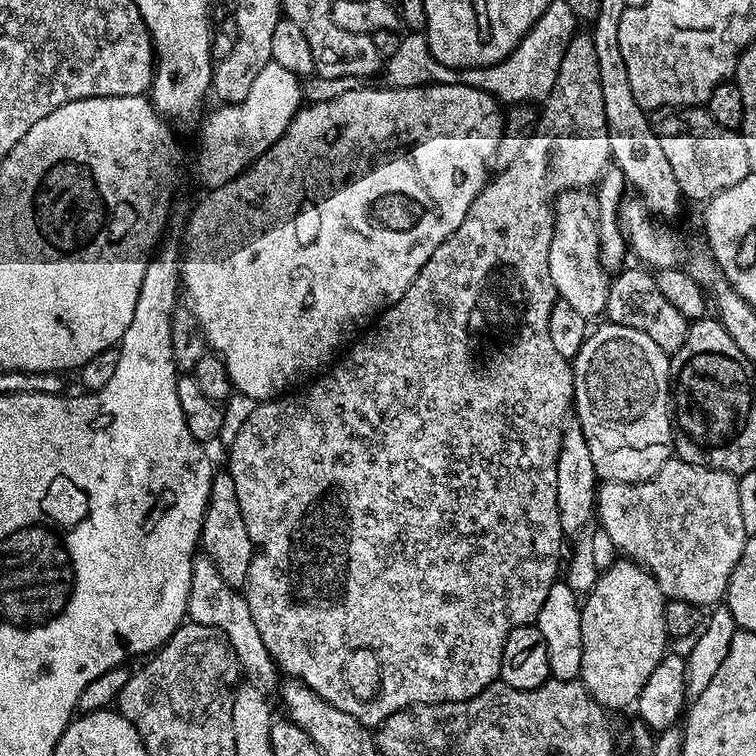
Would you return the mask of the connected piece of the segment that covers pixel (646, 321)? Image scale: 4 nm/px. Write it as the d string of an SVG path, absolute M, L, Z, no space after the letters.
M625 267L611 277L608 298L604 307L607 319L618 326L630 326L630 330L642 330L666 353L679 350L688 337L689 321L678 314L671 302L658 290L658 282L651 271L643 267Z

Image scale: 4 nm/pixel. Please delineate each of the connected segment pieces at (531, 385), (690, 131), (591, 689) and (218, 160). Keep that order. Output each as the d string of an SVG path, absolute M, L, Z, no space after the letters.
M580 30L570 38L570 44L566 48L565 57L562 58L553 89L550 90L549 96L542 101L542 107L539 109L538 119L534 125L536 136L529 135L527 137L529 140L521 146L520 153L497 176L495 173L484 185L483 190L476 195L466 218L462 218L462 226L458 226L458 230L454 230L450 234L450 238L446 238L446 242L442 242L442 246L438 246L438 250L434 250L434 254L430 254L426 266L422 266L422 270L414 278L414 282L406 290L406 294L402 294L398 303L385 308L376 317L371 327L343 353L343 356L345 355L344 361L341 364L339 362L333 363L323 375L309 383L313 384L305 392L293 391L291 394L257 403L254 414L250 414L246 426L242 426L238 438L234 438L234 442L227 449L226 471L234 478L234 486L238 490L238 506L242 506L242 522L246 522L246 530L254 545L252 565L248 571L246 595L250 614L254 617L254 626L258 626L258 634L262 634L262 642L266 642L266 650L272 655L279 671L285 677L301 680L307 688L314 690L314 694L318 694L318 698L330 702L330 706L338 706L338 710L346 710L346 714L358 718L358 722L369 726L379 726L386 718L390 718L390 714L403 708L409 708L412 704L437 704L438 702L469 700L482 690L497 683L508 632L512 628L522 627L523 624L532 624L535 621L538 610L542 610L542 602L546 602L546 594L550 594L550 586L557 583L556 571L559 568L561 571L562 568L560 543L565 543L566 537L558 522L558 470L556 463L566 427L564 419L567 416L569 418L570 409L573 407L572 365L569 360L562 358L562 354L558 354L558 349L554 347L550 338L550 310L554 310L558 299L554 278L550 278L550 244L554 238L557 196L561 192L588 190L599 184L600 177L608 171L612 159L610 134L606 126L606 110L602 107L602 81L598 78L598 53L594 50L591 31L584 30L583 32Z
M707 107L661 111L655 117L654 127L658 142L662 142L662 151L666 153L670 167L674 170L674 178L678 178L680 195L685 201L710 201L722 194L722 190L738 186L738 182L742 182L742 178L746 178L753 171L750 158L746 158L743 135L731 128L718 126Z
M616 558L608 569L604 570L602 574L597 575L596 585L583 597L580 610L580 617L582 618L582 670L580 671L578 679L581 684L586 686L588 693L600 703L601 708L605 710L611 710L611 708L631 709L642 694L642 686L646 686L646 678L650 678L650 673L654 670L654 666L658 666L658 662L669 651L670 637L666 630L665 603L666 598L658 586L658 582L654 582L652 575L649 574L643 566L635 564L627 558Z
M277 64L262 66L262 74L254 78L254 86L250 86L250 94L242 98L237 104L220 104L209 114L203 117L204 125L200 128L200 149L196 152L196 168L200 171L200 180L205 184L205 189L211 190L218 186L226 186L238 174L245 172L282 134L286 134L286 126L296 117L302 107L302 80L290 70Z

